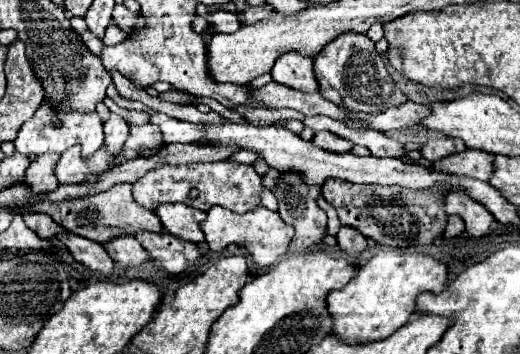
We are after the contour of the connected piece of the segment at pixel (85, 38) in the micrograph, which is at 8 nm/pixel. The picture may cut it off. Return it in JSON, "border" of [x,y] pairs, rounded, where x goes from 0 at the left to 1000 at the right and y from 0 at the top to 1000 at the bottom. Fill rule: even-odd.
{"border":[[[158,90],[158,96],[154,96],[154,113],[162,119],[162,130],[165,130],[181,158],[188,158],[188,153],[200,141],[200,119],[196,119],[196,107],[177,102],[177,90]]]}

